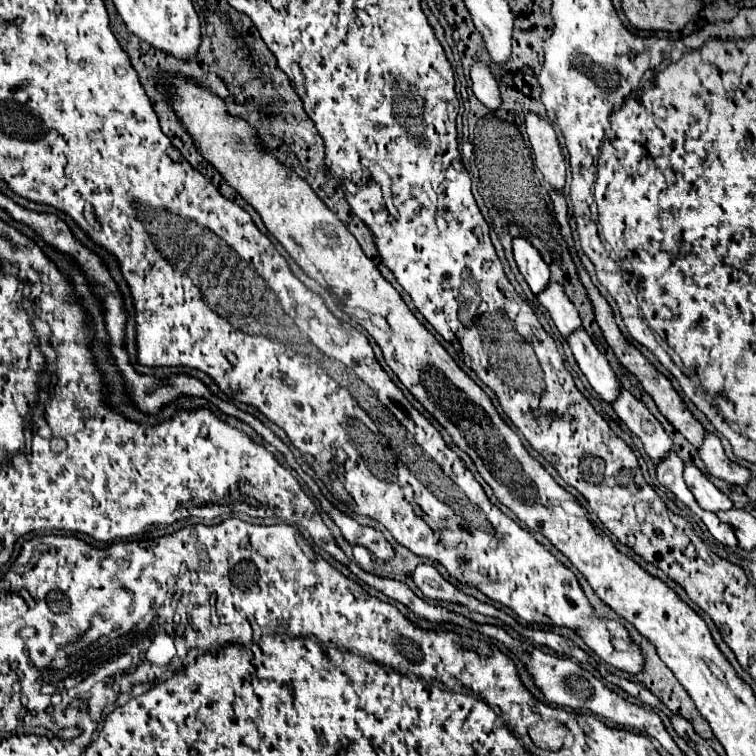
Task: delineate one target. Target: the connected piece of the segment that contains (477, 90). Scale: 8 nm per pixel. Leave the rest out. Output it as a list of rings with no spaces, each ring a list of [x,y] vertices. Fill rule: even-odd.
[[[476,61],[470,69],[470,77],[472,77],[472,91],[476,95],[476,99],[488,107],[492,113],[496,113],[502,105],[502,97],[500,97],[500,89],[498,89],[498,79],[494,77],[492,69],[488,63]]]

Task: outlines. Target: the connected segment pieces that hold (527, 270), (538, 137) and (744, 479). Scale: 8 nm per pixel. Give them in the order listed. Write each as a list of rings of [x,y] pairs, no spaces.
[[[516,237],[512,241],[512,249],[514,249],[514,259],[518,263],[518,271],[524,275],[528,287],[532,289],[534,295],[540,293],[550,279],[550,269],[546,261],[538,253],[538,249],[524,237]]]
[[[528,111],[524,115],[526,121],[526,133],[534,151],[534,161],[536,167],[542,171],[546,183],[554,189],[564,189],[564,179],[566,179],[566,165],[564,165],[564,155],[558,145],[556,133],[552,125],[542,119],[538,113]]]
[[[706,433],[698,453],[700,453],[700,459],[704,461],[706,469],[714,477],[724,479],[728,483],[736,483],[736,485],[746,485],[750,481],[750,471],[746,467],[736,465],[734,461],[730,461],[724,455],[722,443],[720,443],[720,439],[714,433]]]

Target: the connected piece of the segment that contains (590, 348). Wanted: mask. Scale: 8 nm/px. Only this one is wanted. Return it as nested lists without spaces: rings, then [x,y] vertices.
[[[580,327],[572,337],[566,337],[576,363],[580,371],[586,375],[588,383],[592,389],[604,399],[604,401],[614,401],[618,397],[618,377],[614,375],[608,359],[598,351],[594,341],[588,337],[588,333]]]

